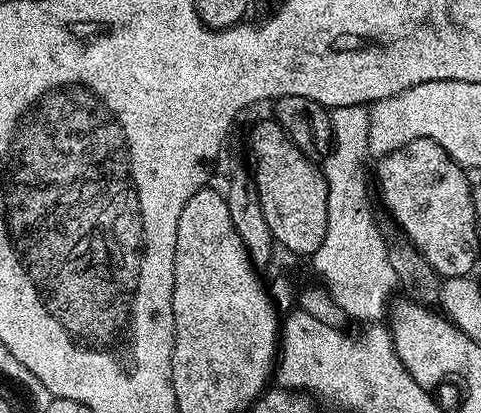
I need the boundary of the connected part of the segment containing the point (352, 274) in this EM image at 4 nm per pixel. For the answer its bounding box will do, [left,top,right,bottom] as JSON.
[311,105,398,325]

